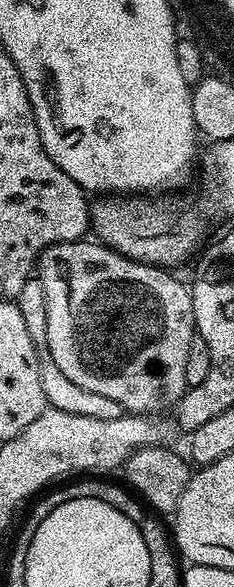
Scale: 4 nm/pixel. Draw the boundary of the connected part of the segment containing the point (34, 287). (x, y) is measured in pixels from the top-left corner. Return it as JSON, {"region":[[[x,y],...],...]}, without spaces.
{"region":[[[38,278],[28,279],[27,284],[19,291],[17,302],[21,309],[21,317],[25,317],[25,325],[28,326],[29,335],[33,337],[33,345],[37,349],[39,368],[41,368],[41,385],[45,389],[48,404],[61,413],[73,413],[79,417],[98,417],[101,421],[117,421],[117,417],[125,413],[117,401],[113,401],[110,397],[101,397],[101,393],[89,393],[81,389],[81,385],[73,385],[73,381],[69,381],[69,377],[65,377],[65,373],[57,369],[57,361],[53,361],[49,353],[47,340],[49,317],[45,307],[45,289],[39,284]]]}

